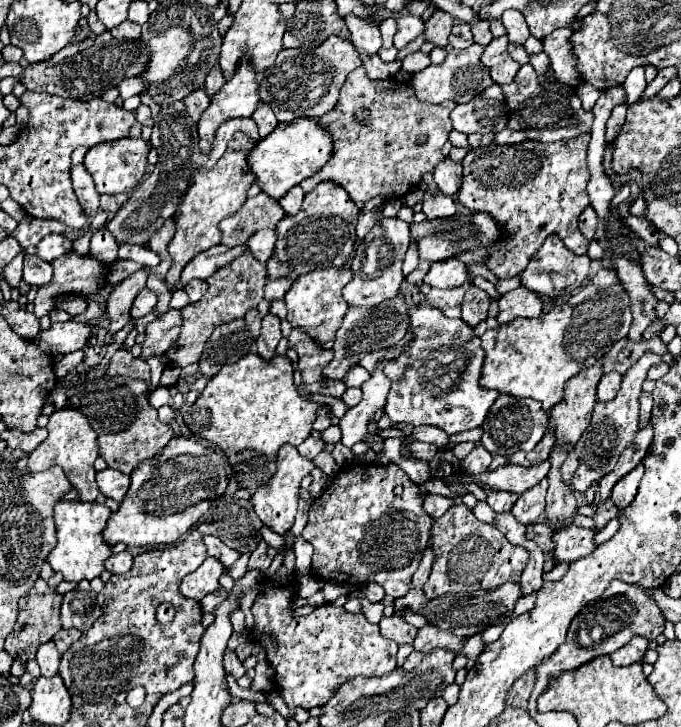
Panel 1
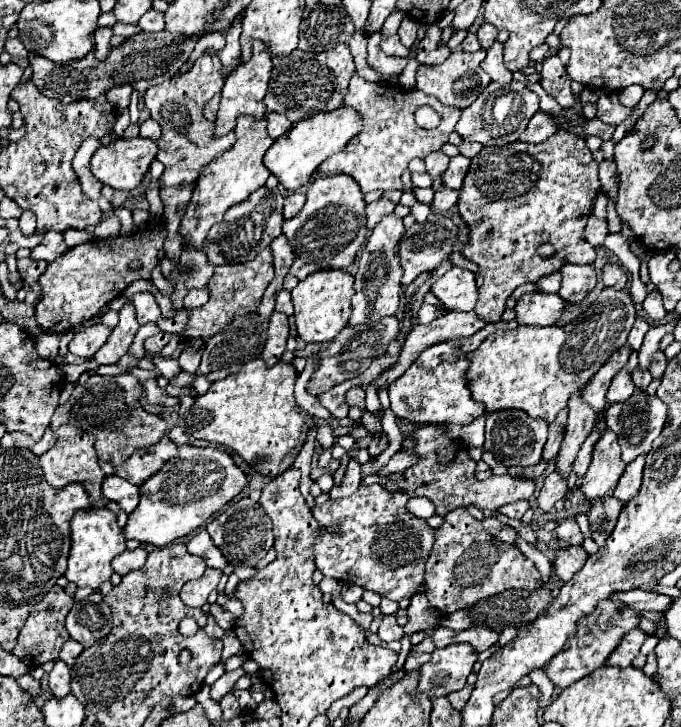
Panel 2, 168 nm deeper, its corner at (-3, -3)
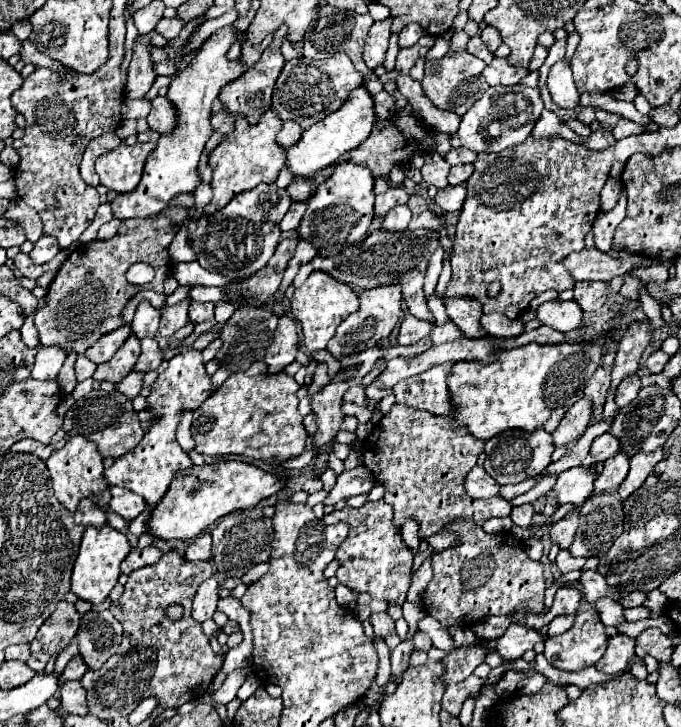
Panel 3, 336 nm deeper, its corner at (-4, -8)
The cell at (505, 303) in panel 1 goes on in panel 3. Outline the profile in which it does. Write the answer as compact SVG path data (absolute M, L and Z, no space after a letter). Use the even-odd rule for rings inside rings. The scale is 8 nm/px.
M551 300L551 302L543 302L537 308L537 320L559 332L575 330L581 324L581 314L583 312L575 300L571 300L571 302Z

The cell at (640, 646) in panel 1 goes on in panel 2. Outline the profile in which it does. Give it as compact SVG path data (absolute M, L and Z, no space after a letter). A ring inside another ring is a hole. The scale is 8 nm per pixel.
M634 629L634 631L628 631L628 635L622 637L620 645L616 647L616 651L608 657L606 665L616 665L616 667L628 667L632 665L634 657L640 653L640 647L646 639L646 633L642 629Z

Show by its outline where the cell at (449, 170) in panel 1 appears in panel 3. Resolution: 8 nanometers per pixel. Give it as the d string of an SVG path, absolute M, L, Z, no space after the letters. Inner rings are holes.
M463 164L463 166L453 166L449 172L449 184L451 186L459 186L465 184L469 180L469 176L473 174L473 164Z

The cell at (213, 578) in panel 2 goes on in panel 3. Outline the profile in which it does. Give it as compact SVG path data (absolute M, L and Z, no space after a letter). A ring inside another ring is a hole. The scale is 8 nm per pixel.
M211 576L209 580L201 582L201 586L197 588L197 594L193 598L193 612L191 612L193 618L205 622L217 610L217 602L219 602L219 580Z

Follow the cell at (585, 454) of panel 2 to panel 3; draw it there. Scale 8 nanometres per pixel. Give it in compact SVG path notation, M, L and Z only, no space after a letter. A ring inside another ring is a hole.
M605 432L593 440L589 456L593 458L593 462L603 462L609 456L615 456L617 452L619 452L619 440L615 436L611 436L609 432Z

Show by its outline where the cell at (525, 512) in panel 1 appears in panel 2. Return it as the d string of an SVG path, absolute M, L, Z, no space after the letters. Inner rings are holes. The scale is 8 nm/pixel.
M552 471L552 473L546 477L544 487L542 487L540 495L538 495L538 507L540 507L542 511L552 509L558 499L564 499L564 497L566 497L568 489L570 489L568 481L566 481L558 471Z

